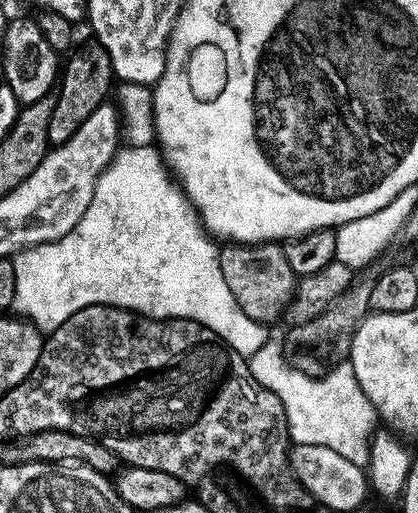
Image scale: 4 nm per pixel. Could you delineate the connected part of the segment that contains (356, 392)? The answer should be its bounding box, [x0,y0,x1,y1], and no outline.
[248,343,376,466]

